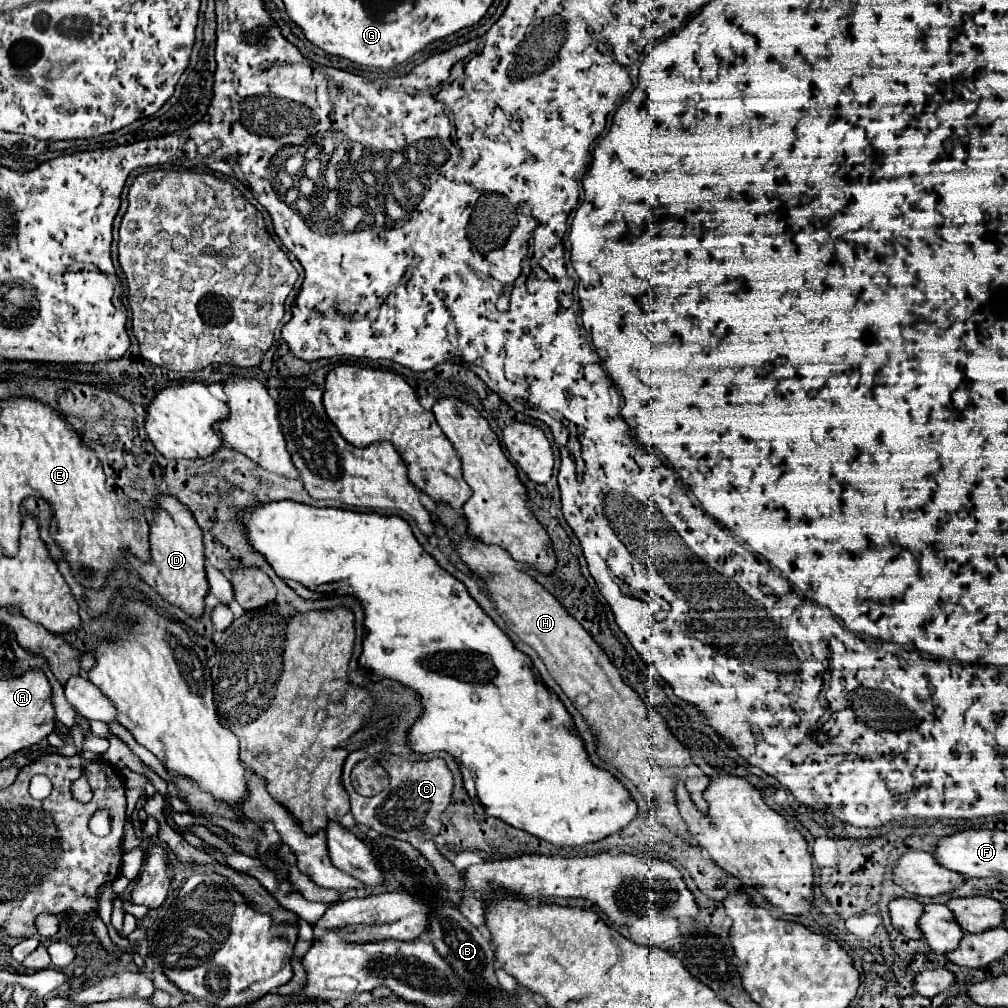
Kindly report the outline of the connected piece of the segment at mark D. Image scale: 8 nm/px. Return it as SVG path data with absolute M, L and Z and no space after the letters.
M157 495L157 503L151 515L153 515L149 517L151 561L145 563L131 553L125 553L125 557L131 569L135 569L145 583L155 587L165 601L181 607L185 613L193 617L201 617L205 607L205 595L209 591L209 585L205 579L205 555L203 555L201 529L193 513L187 511L187 507L173 495Z

